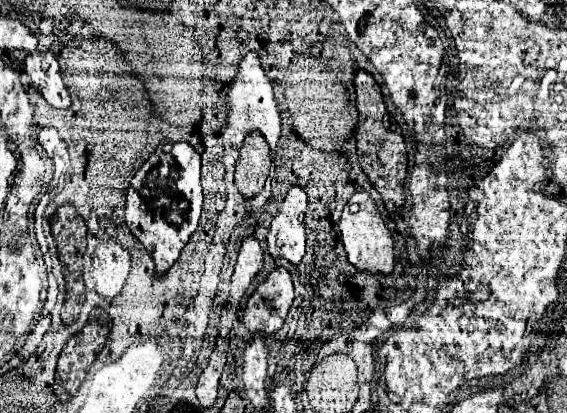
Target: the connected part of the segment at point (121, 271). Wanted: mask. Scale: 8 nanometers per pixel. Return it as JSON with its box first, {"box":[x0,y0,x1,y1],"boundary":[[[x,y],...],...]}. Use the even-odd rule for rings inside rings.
{"box":[91,239,131,299],"boundary":[[[113,239],[103,241],[93,253],[91,279],[95,281],[95,291],[113,299],[121,293],[123,283],[131,271],[131,255]]]}

